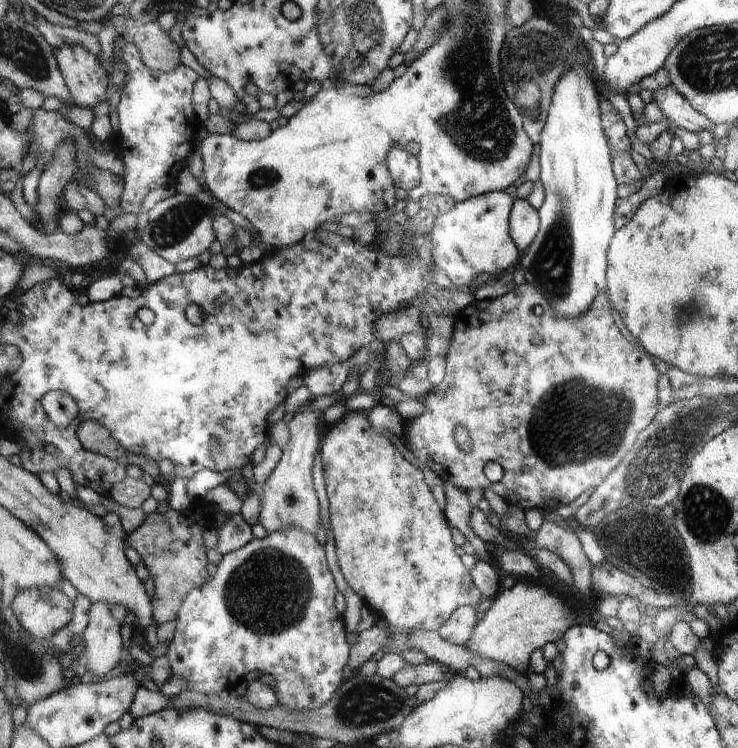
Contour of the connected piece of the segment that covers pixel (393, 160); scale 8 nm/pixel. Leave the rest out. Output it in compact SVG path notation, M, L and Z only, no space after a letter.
M404 148L393 149L387 164L395 180L396 189L400 188L410 193L419 186L422 173L414 151Z

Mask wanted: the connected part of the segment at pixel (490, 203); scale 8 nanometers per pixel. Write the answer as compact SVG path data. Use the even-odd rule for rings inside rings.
M488 192L474 196L455 206L434 220L431 242L433 264L456 285L466 288L482 273L501 275L513 270L522 258L522 252L510 236L510 215L515 200L506 192Z

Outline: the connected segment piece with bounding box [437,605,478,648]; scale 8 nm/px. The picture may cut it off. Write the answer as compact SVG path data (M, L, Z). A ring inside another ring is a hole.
M464 605L454 613L443 627L438 628L437 634L444 641L464 648L475 631L474 624L476 624L476 620L478 618L476 618L474 607Z

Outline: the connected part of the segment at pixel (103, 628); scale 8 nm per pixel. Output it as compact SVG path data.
M109 603L94 604L91 624L84 637L87 643L84 656L87 671L96 676L106 676L120 666L124 650L122 627L114 618Z

